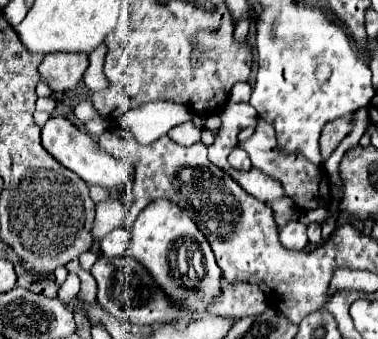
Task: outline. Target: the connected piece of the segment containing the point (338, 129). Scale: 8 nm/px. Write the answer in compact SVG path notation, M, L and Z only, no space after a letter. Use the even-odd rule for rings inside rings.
M345 115L345 119L337 119L337 121L325 125L325 131L321 133L321 141L319 141L323 163L331 157L331 153L337 149L341 139L349 133L349 129L351 129L349 121L351 121L351 115Z

